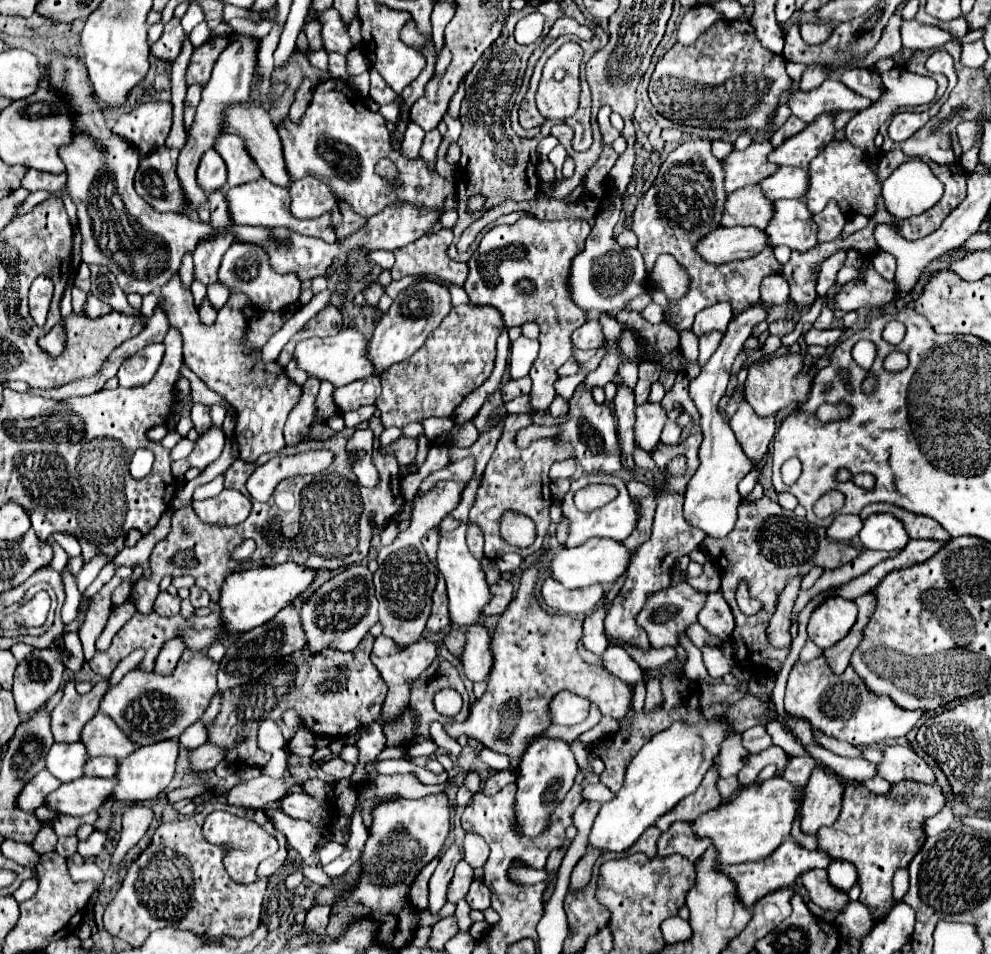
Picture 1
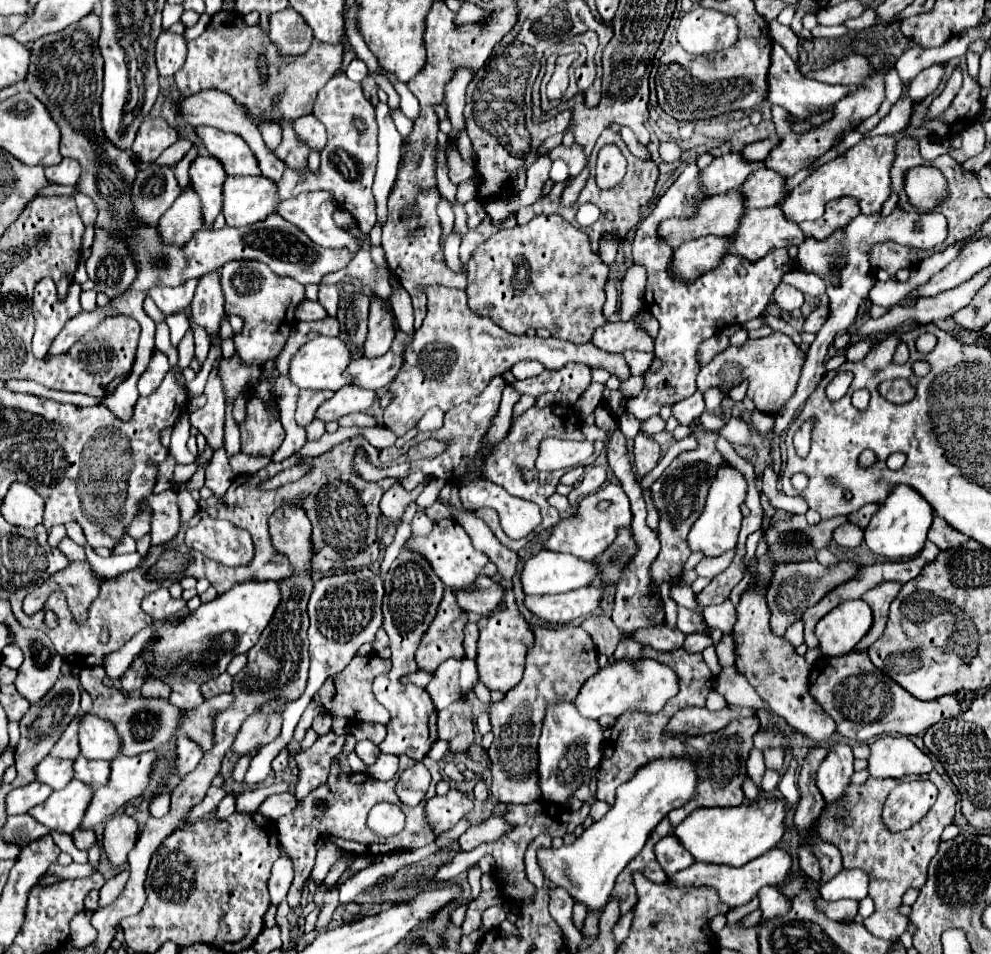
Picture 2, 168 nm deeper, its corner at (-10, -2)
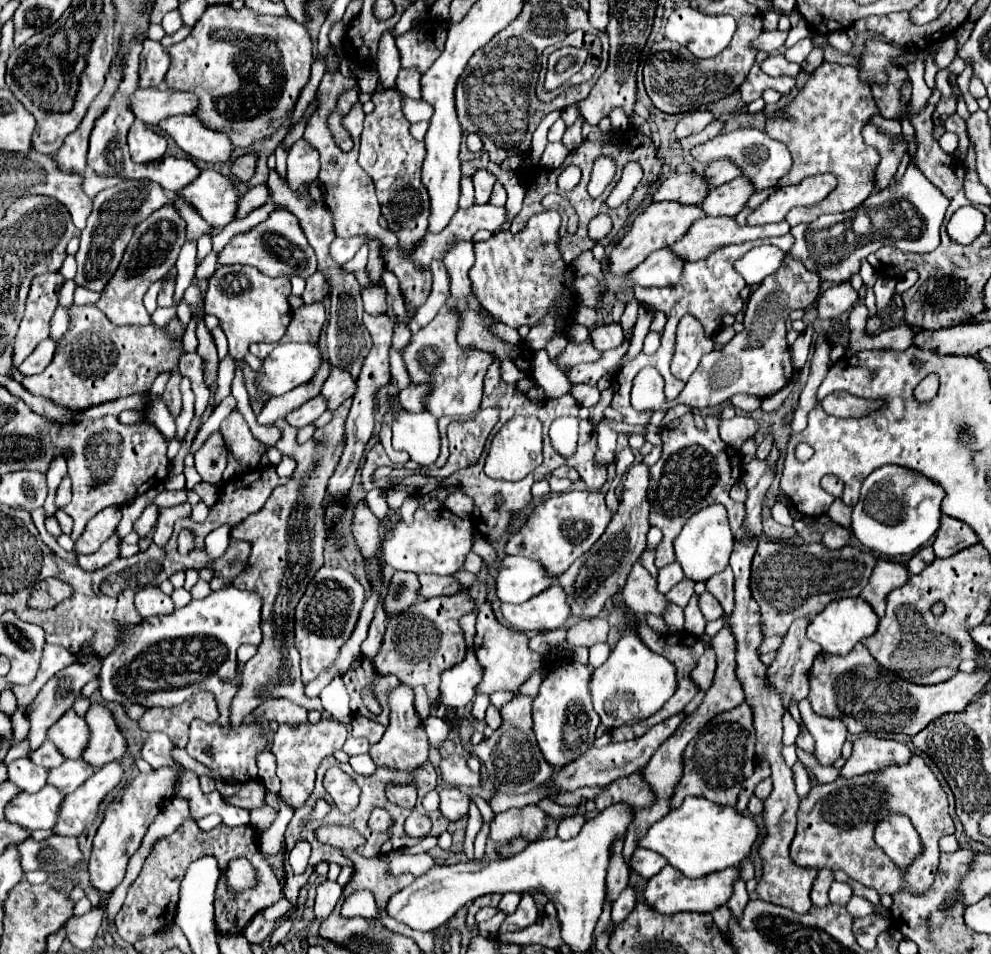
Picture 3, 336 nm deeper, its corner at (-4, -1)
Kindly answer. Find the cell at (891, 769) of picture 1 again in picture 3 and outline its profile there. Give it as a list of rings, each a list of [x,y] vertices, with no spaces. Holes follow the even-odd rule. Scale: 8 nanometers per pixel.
[[[866,735],[854,741],[852,757],[840,769],[840,777],[850,779],[884,769],[888,765],[904,765],[908,757],[912,757],[912,751],[904,743],[896,739],[878,739],[874,735]]]

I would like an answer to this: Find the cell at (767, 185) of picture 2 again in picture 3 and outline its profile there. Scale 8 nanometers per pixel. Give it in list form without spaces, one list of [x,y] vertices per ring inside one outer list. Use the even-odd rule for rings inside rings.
[[[736,177],[720,187],[710,189],[700,207],[708,217],[734,217],[742,211],[752,193],[754,189],[750,181],[746,177]]]

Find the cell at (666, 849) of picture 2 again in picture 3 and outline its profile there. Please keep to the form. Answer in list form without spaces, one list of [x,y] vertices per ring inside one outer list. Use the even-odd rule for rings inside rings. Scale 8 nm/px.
[[[640,847],[632,853],[630,863],[628,863],[628,867],[630,867],[634,873],[638,873],[640,877],[644,877],[644,879],[656,875],[664,865],[666,865],[664,857],[652,853],[650,849],[640,849]]]

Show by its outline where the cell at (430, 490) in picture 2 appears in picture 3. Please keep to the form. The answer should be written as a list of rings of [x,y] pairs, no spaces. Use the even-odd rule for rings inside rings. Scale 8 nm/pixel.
[[[390,489],[386,491],[386,503],[390,509],[398,510],[402,506],[404,500],[409,497],[406,491]]]

